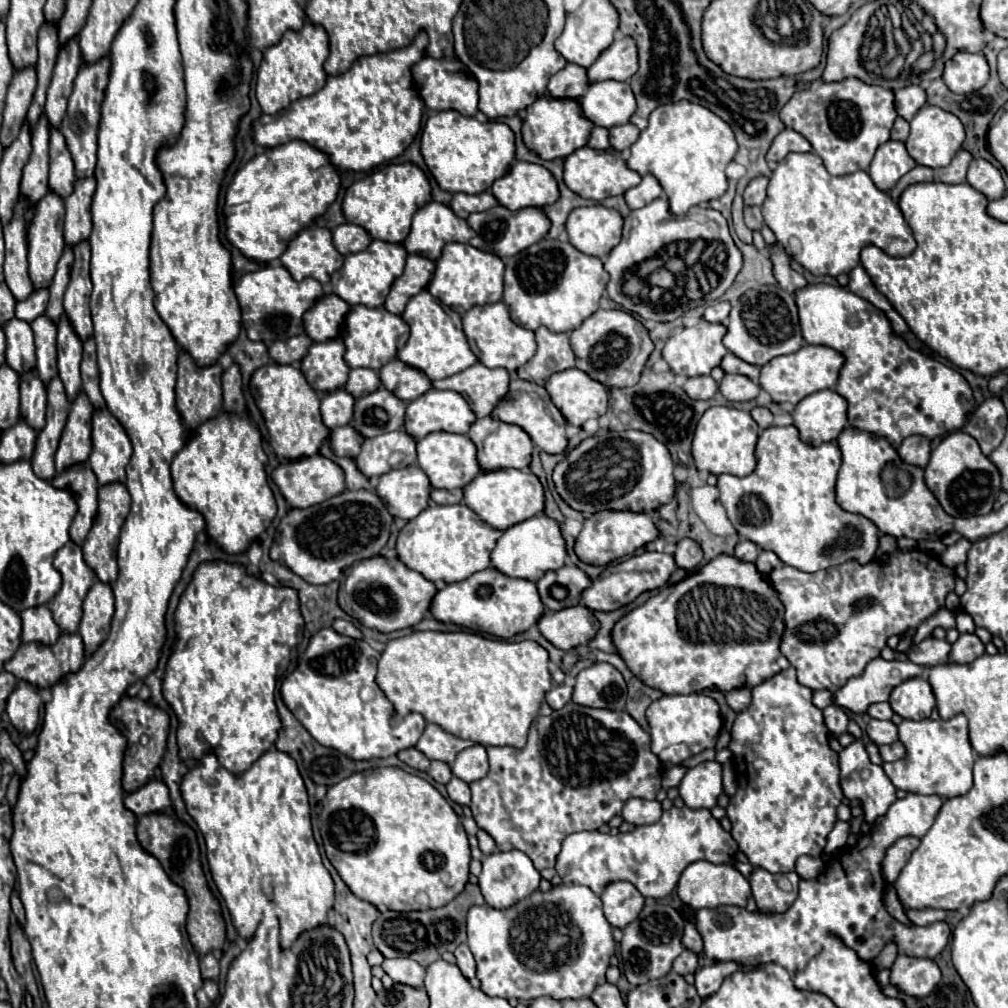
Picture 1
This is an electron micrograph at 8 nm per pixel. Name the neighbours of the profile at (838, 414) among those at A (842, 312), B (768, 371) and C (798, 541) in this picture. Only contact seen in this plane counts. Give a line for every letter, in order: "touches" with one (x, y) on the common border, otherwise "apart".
A: touches (845, 402)
B: touches (811, 394)
C: touches (806, 442)

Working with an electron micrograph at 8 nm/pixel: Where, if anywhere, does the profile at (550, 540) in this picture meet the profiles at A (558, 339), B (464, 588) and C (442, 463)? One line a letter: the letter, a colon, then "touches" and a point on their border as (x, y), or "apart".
A: apart
B: touches (511, 576)
C: apart

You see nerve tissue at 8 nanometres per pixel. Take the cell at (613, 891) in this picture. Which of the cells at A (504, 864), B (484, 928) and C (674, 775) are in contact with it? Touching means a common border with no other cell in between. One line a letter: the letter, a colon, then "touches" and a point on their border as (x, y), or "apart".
A: apart
B: touches (603, 912)
C: apart

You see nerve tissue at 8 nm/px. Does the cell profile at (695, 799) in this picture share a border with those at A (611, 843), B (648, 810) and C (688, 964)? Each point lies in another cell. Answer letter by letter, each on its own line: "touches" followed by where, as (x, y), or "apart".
A: touches (697, 808)
B: apart
C: apart

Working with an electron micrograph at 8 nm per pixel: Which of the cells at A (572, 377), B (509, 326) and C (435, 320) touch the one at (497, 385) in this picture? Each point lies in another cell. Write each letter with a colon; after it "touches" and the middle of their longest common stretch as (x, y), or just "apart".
A: apart
B: touches (495, 367)
C: touches (455, 373)

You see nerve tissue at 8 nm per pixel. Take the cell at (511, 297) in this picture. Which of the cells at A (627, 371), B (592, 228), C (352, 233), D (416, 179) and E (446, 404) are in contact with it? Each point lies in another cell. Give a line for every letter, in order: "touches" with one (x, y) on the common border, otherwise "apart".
A: touches (584, 320)
B: touches (584, 252)
C: apart
D: apart
E: apart

